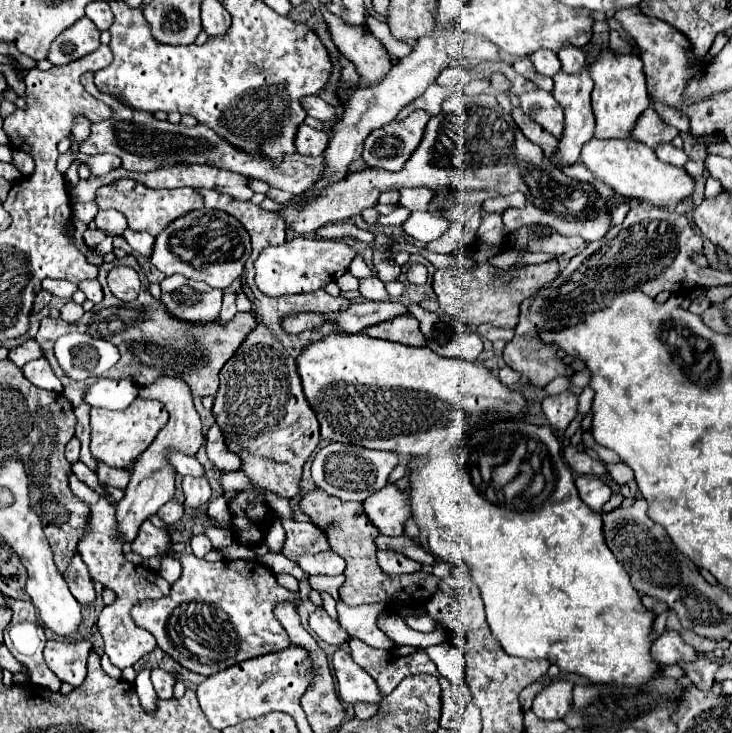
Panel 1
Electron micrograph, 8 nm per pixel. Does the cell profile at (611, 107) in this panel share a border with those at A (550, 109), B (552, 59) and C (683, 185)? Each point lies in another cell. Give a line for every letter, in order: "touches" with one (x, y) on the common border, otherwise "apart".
A: apart
B: apart
C: touches (611, 137)

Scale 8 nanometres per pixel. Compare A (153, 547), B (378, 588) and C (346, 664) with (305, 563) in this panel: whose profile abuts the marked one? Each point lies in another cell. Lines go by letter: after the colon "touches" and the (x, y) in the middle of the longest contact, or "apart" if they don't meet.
A: apart
B: touches (340, 556)
C: apart

